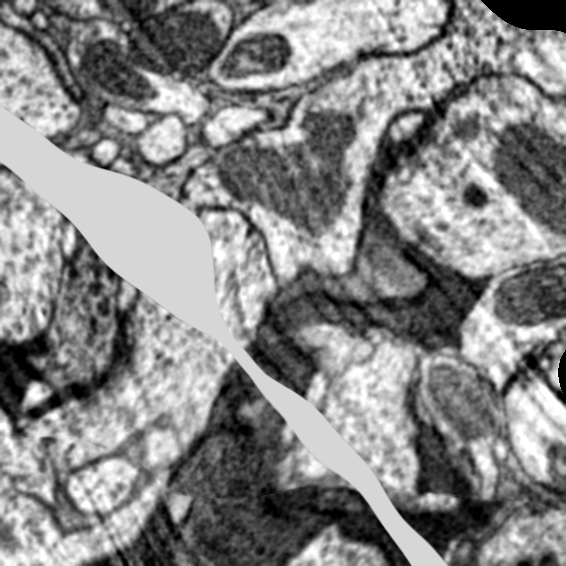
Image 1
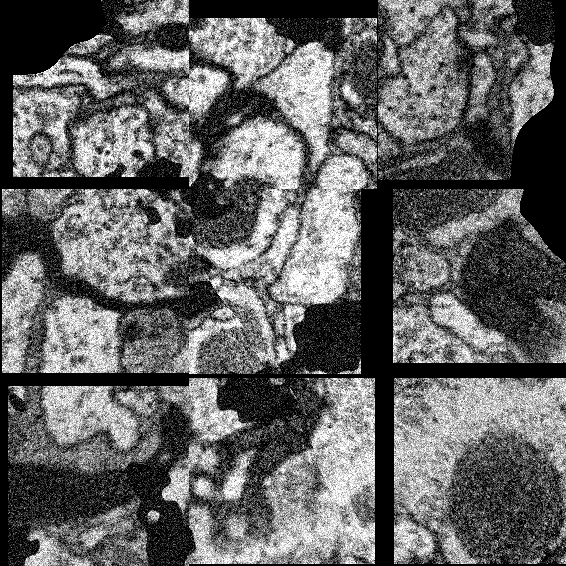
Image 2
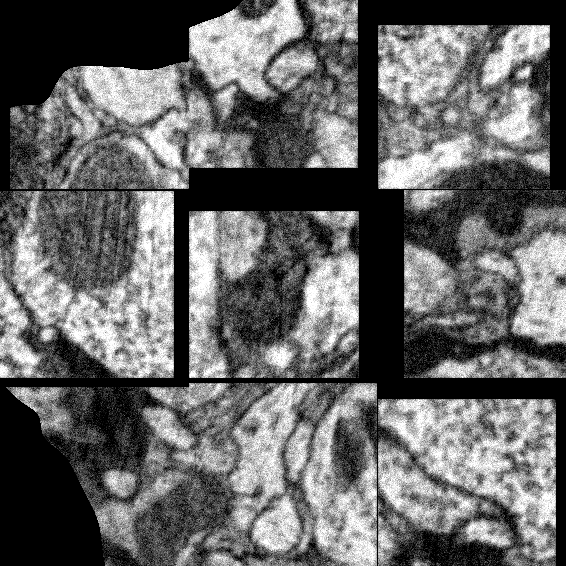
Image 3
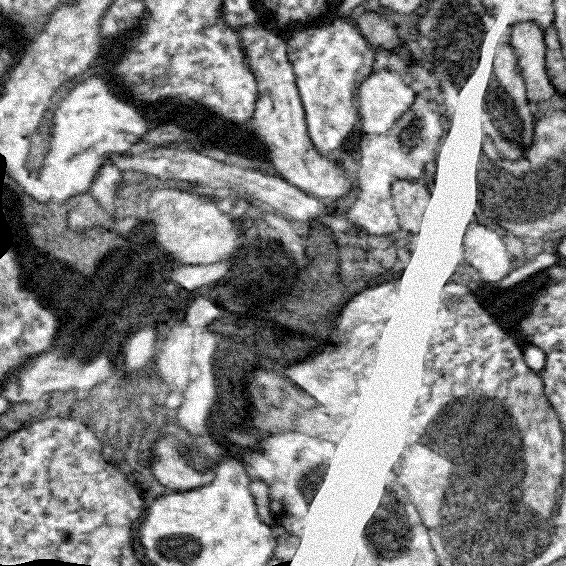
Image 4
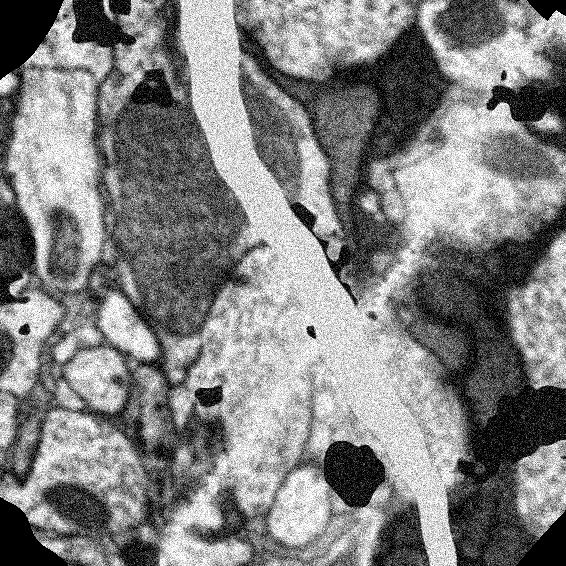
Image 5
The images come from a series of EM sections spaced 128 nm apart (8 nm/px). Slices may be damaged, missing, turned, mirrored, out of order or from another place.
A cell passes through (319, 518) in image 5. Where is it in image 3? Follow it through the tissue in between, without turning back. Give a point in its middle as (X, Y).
(553, 313)

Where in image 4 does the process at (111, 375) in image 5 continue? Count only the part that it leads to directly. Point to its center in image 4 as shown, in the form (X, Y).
(384, 94)

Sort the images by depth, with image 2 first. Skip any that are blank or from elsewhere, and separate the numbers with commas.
2, 3, 4, 1, 5

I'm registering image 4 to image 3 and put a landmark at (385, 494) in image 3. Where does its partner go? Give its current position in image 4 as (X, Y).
(286, 80)

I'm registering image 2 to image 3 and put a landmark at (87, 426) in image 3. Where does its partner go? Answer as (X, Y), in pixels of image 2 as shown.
(515, 302)

